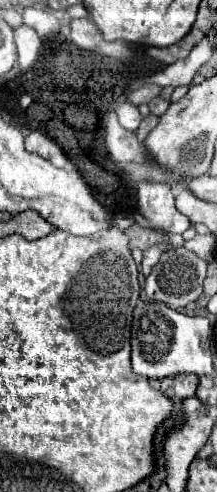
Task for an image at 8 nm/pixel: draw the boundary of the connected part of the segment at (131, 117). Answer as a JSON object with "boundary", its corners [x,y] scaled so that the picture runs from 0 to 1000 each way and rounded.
{"boundary":[[[558,205],[548,217],[530,222],[530,230],[539,230],[539,238],[548,238],[548,250],[558,250],[576,262],[594,262],[594,266],[622,266],[622,262],[641,258],[650,242],[659,242],[650,230],[641,230],[641,217],[613,213],[613,209],[594,209],[594,205]]]}

